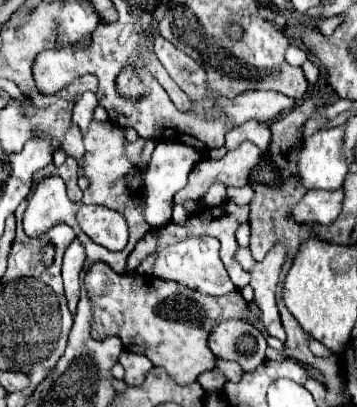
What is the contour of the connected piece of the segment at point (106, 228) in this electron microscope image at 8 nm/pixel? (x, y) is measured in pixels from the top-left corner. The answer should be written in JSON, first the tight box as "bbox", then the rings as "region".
{"bbox":[77,205,127,251],"region":[[[81,205],[77,211],[79,227],[109,251],[121,251],[127,245],[127,223],[125,219],[101,205]]]}

